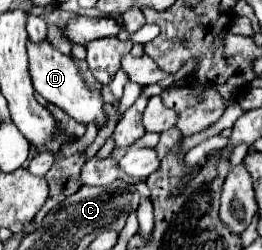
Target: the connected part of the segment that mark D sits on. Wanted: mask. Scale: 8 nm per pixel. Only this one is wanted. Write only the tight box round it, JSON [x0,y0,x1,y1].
[28,39,106,127]

